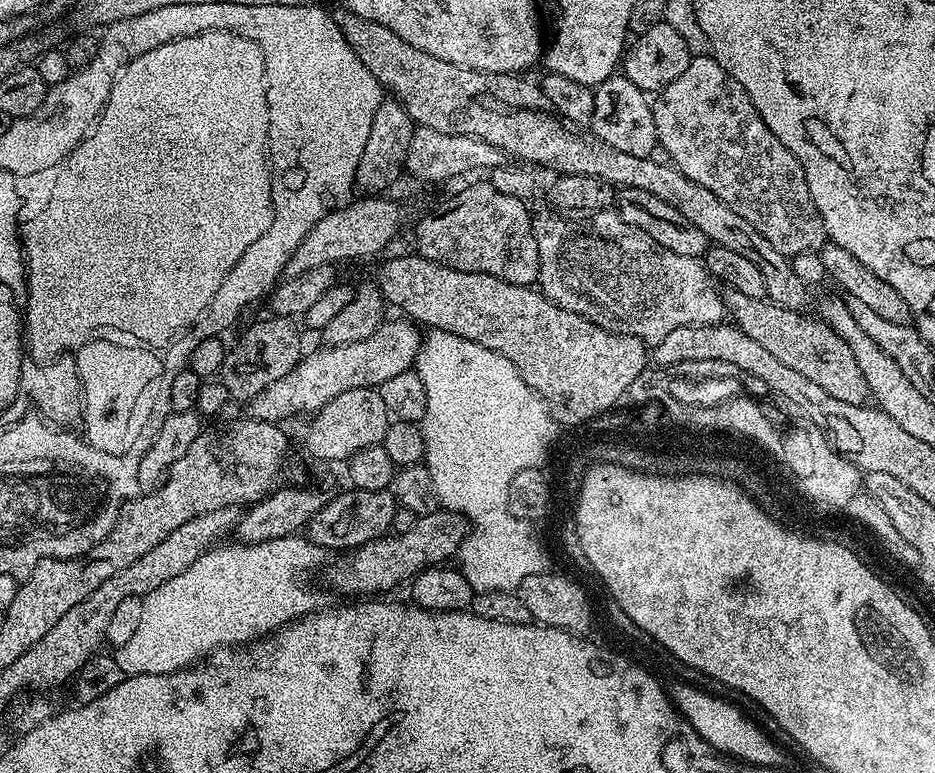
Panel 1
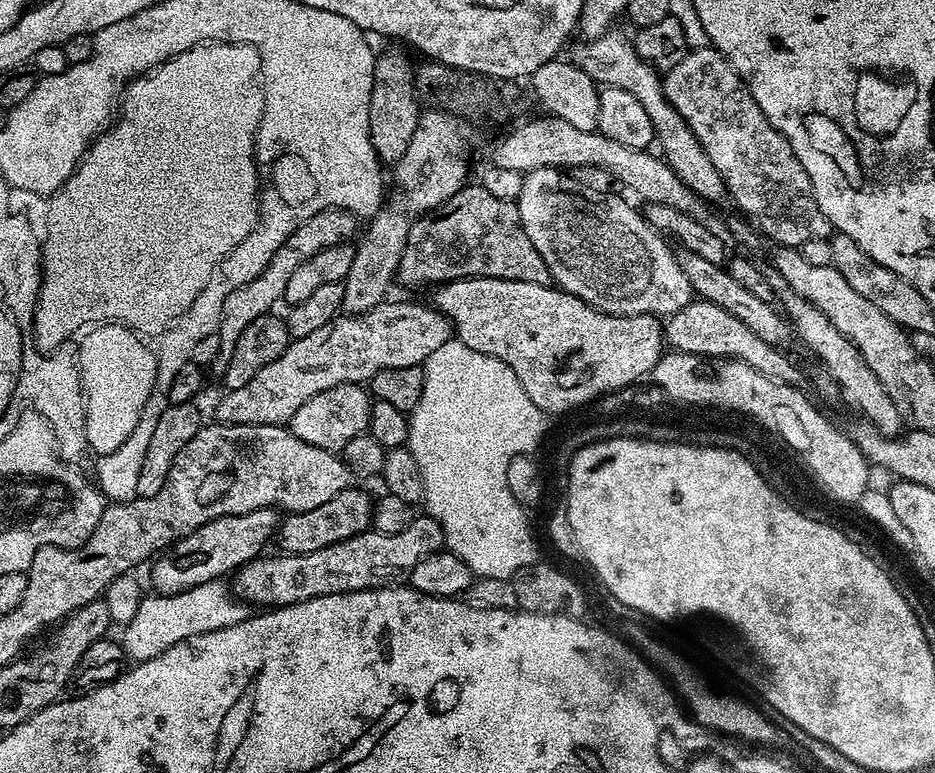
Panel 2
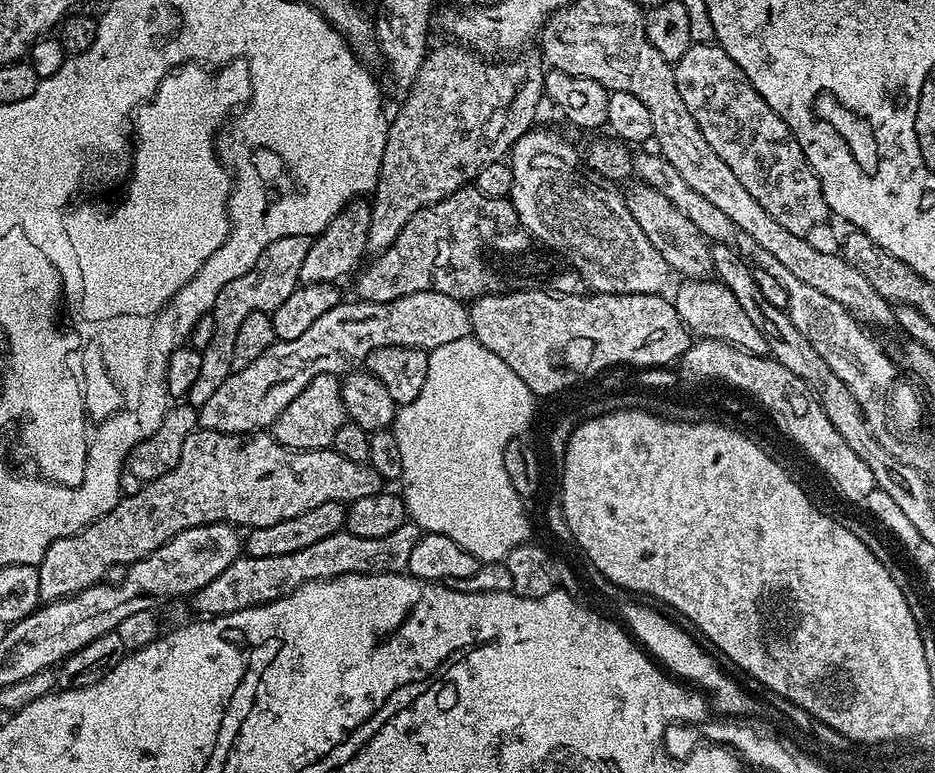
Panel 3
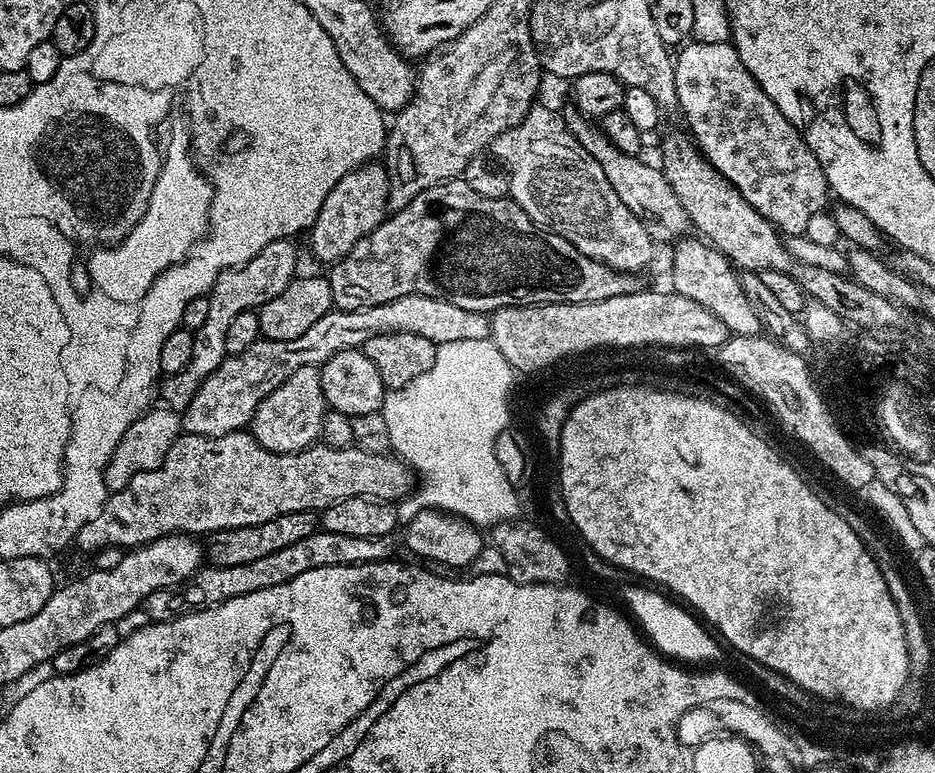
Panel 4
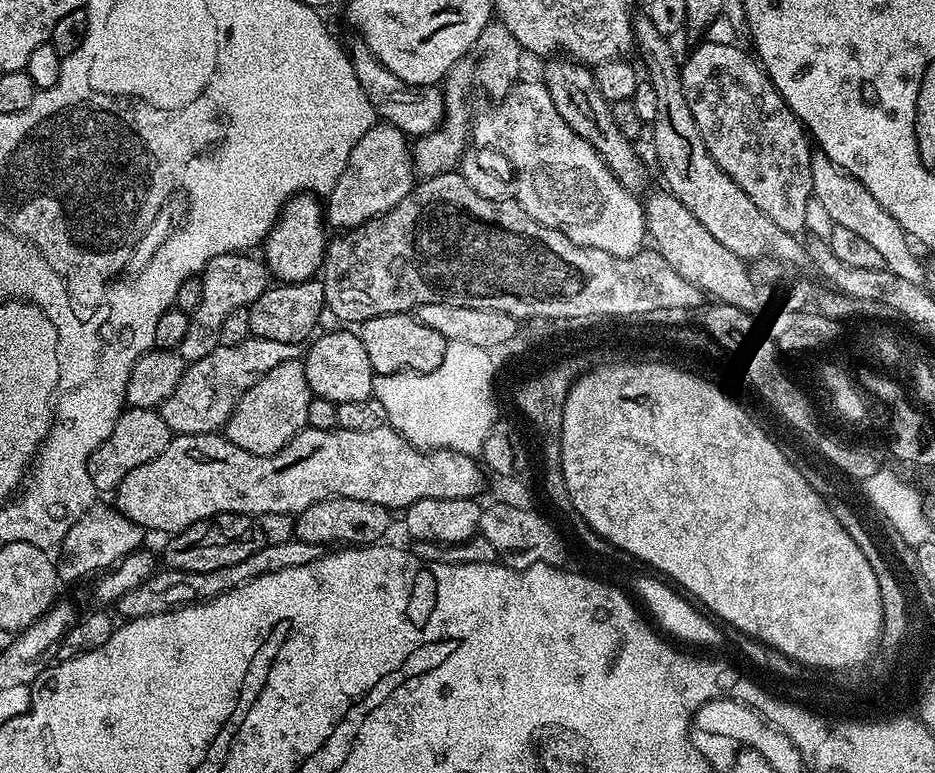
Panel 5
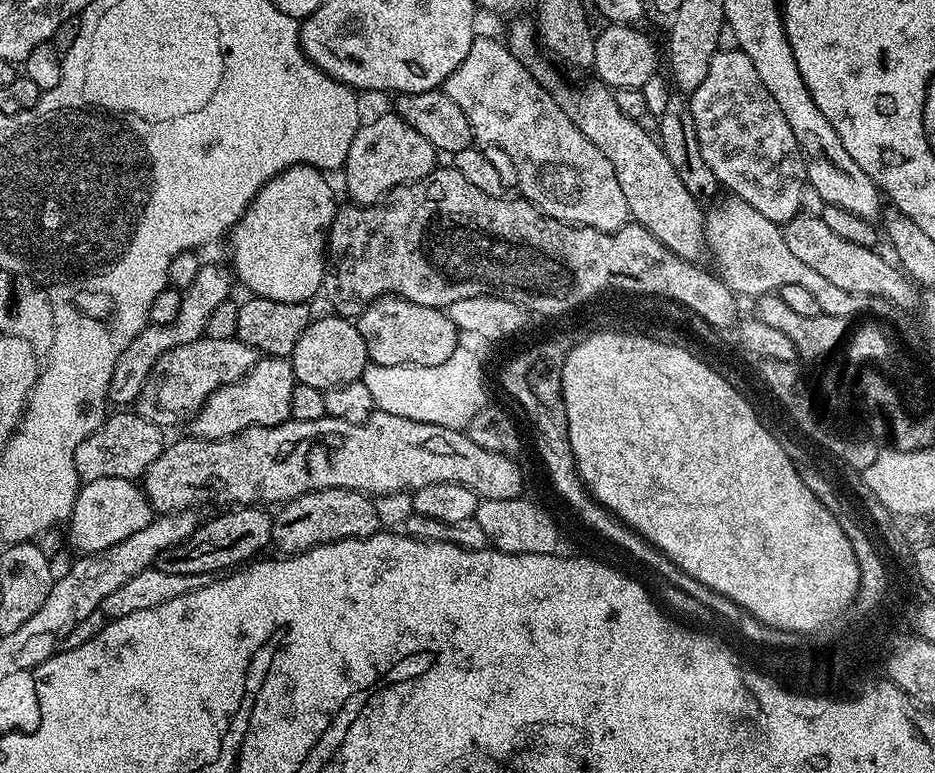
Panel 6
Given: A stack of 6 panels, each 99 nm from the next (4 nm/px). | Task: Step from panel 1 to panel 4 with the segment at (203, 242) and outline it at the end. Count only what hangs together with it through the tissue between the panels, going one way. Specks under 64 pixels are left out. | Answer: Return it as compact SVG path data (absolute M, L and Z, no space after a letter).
M187 131L176 132L163 149L158 182L154 182L156 196L149 194L152 208L144 216L144 224L132 232L132 240L116 252L102 252L92 261L92 272L104 291L117 299L135 299L147 288L148 282L164 264L180 260L188 252L192 240L202 238L208 230L208 215L212 205L212 183L196 167Z

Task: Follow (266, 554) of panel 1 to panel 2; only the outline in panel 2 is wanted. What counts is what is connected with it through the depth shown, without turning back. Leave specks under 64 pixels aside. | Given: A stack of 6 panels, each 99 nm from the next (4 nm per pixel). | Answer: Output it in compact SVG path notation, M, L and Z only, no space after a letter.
M211 580L202 586L194 586L185 592L175 592L173 596L163 594L145 595L133 620L123 629L122 643L124 655L129 661L139 662L158 658L170 646L191 636L210 630L222 630L246 619L245 605L237 600L220 580Z

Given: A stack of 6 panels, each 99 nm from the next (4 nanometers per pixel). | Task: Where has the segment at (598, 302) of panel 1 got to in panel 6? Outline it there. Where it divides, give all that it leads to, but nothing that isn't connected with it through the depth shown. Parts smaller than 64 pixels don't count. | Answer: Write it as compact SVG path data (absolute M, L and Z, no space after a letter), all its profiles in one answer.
M484 34L477 35L470 46L470 54L466 54L466 58L462 58L462 66L458 66L458 70L454 70L454 74L450 74L450 78L446 78L442 85L442 91L462 109L462 114L466 114L466 118L472 127L472 135L475 143L480 146L487 146L489 149L497 148L498 151L504 152L506 159L512 163L512 168L516 171L516 180L520 183L519 195L525 200L529 200L534 207L539 208L550 218L560 220L564 224L574 224L585 228L593 228L599 232L616 232L629 223L630 217L628 207L626 206L626 198L622 195L622 186L618 186L618 174L614 174L614 166L610 166L610 162L606 158L606 154L602 154L602 150L598 150L598 146L594 146L594 142L590 142L590 138L586 138L582 134L582 130L578 130L578 126L574 126L574 122L570 122L570 118L565 112L556 105L552 98L551 92L547 92L545 88L532 77L528 71L528 65L521 62L511 50L508 49L507 43L491 40Z

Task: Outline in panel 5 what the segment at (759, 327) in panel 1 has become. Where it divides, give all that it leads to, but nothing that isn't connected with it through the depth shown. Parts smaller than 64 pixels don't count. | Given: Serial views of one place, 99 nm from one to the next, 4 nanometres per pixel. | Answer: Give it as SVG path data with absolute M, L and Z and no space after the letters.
M552 58L547 61L544 68L542 83L550 94L550 102L554 102L554 110L562 114L562 122L578 134L606 162L606 166L622 182L622 186L629 190L637 190L648 180L648 172L644 169L644 160L636 153L637 145L626 138L618 130L618 125L614 122L612 105L610 101L598 90L595 71L587 64L580 64L576 60L567 58Z

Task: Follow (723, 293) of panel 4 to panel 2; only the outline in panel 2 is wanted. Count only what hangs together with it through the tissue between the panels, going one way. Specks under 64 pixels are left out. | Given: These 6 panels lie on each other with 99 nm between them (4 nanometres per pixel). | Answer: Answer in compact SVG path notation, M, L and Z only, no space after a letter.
M693 299L682 310L667 317L663 325L664 339L669 349L694 354L698 358L704 356L720 356L721 361L737 360L746 362L746 366L754 366L758 374L766 374L766 378L780 380L783 384L799 385L800 370L792 360L783 356L781 349L774 344L762 342L754 330L749 330L730 310L722 310L722 306L714 306L709 300Z

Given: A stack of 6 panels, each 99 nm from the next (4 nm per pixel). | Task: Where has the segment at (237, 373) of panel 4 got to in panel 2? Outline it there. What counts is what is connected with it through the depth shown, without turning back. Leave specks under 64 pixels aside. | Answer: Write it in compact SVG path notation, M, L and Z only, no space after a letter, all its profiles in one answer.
M404 300L385 302L364 312L361 316L341 314L326 326L314 330L314 334L295 337L270 366L264 366L246 382L246 386L238 386L224 392L222 402L218 406L215 419L222 424L279 424L287 425L298 406L302 402L310 402L314 394L322 390L330 390L343 384L364 384L371 382L374 374L382 370L392 370L402 366L423 365L424 361L438 350L447 340L453 339L452 324L447 316L437 310L431 303L407 304Z

